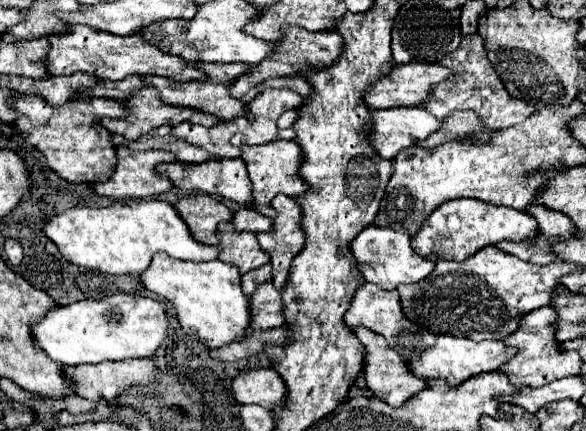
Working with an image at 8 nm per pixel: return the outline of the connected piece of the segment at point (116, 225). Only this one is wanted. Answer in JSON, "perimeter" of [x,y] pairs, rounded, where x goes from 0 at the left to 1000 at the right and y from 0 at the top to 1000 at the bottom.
{"perimeter":[[[217,464],[217,469],[196,469],[183,483],[121,483],[87,506],[77,520],[77,543],[97,566],[111,603],[152,626],[166,626],[176,636],[200,636],[200,640],[244,636],[254,622],[265,585],[285,585],[299,603],[326,603],[326,608],[357,608],[374,594],[374,575],[340,566],[326,548],[326,534],[316,520],[316,510],[309,510],[305,492],[288,469],[278,464]]]}

